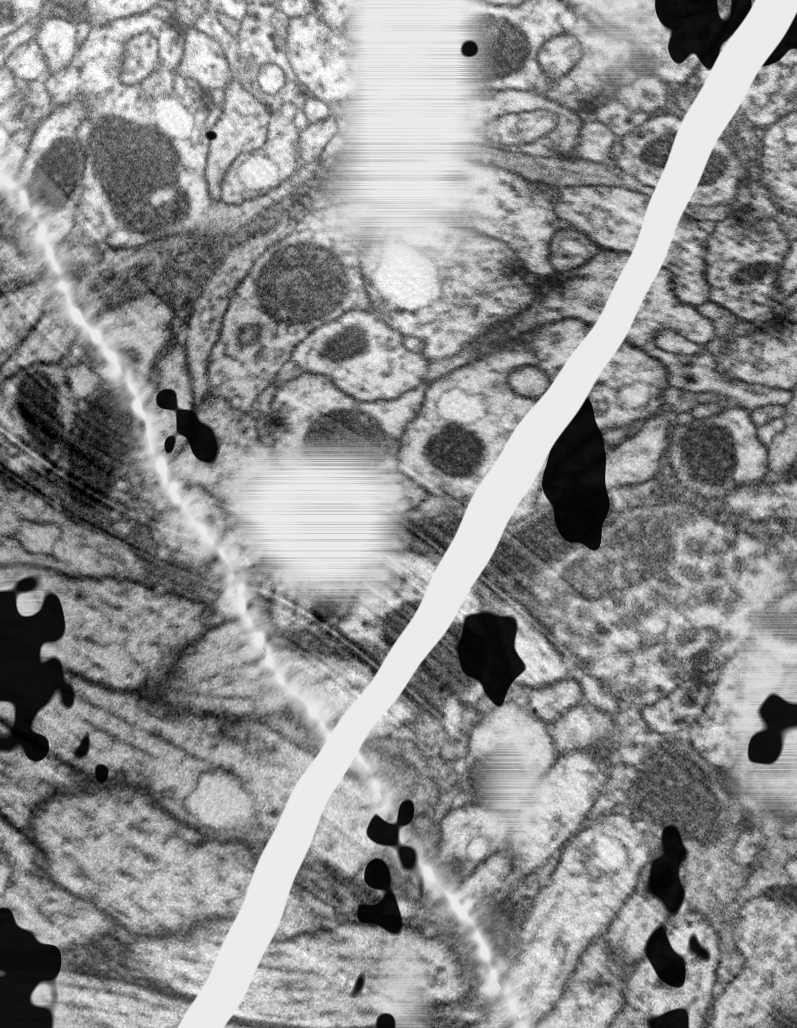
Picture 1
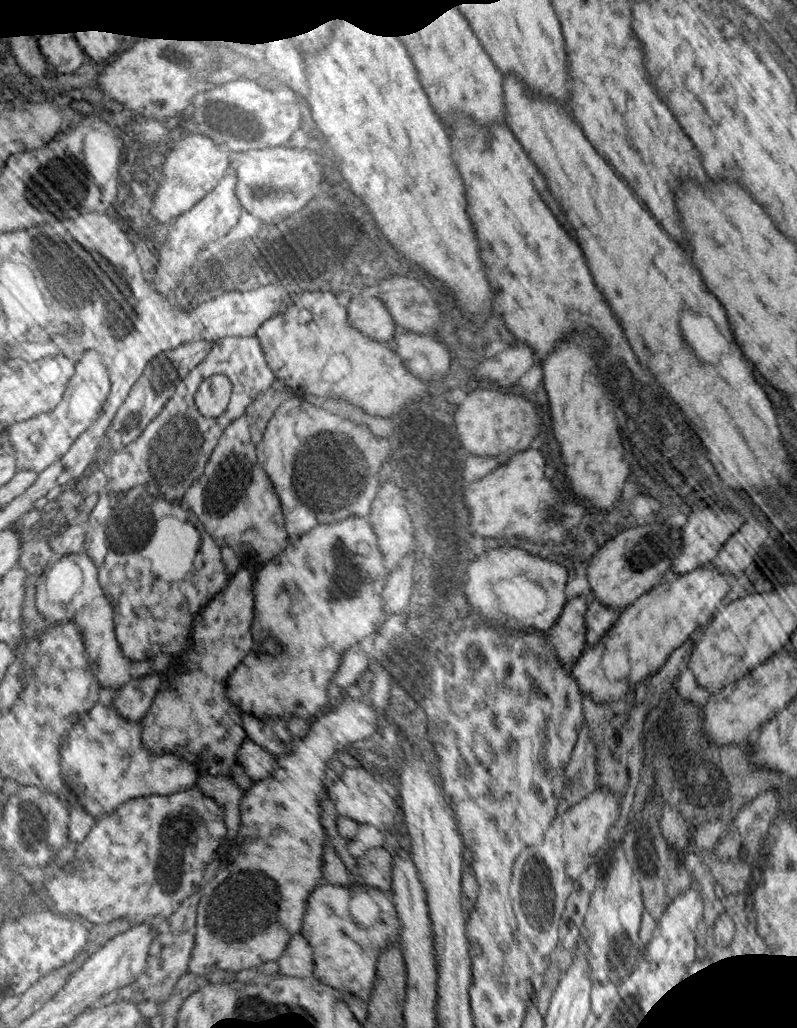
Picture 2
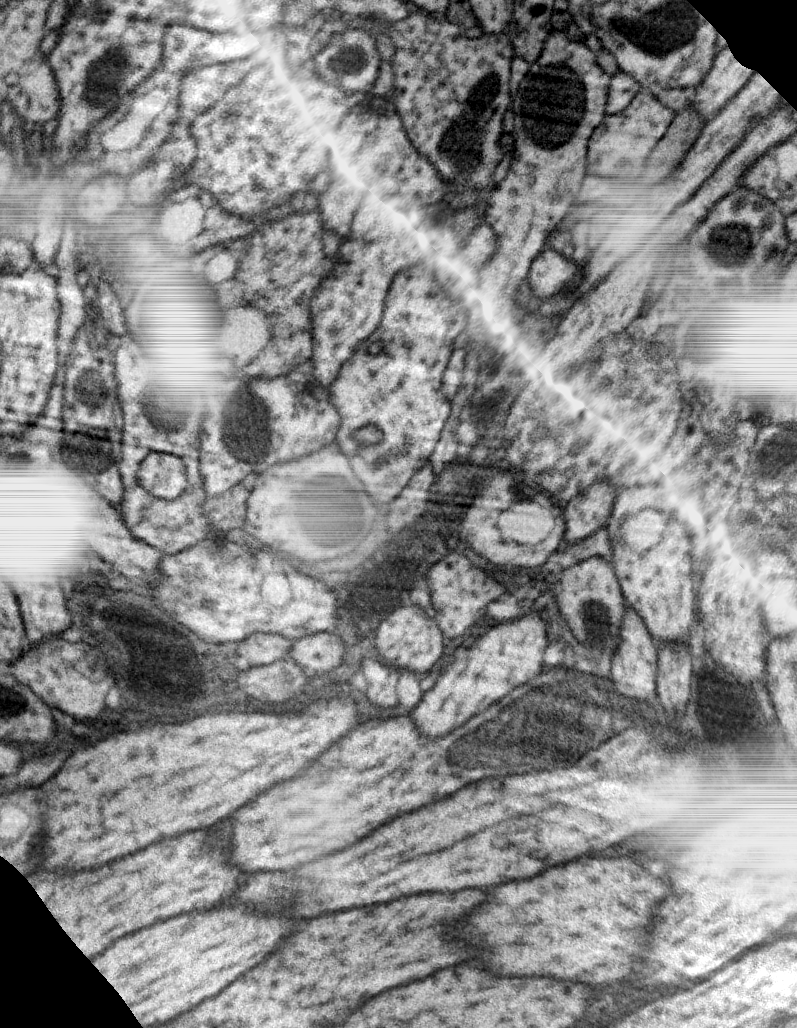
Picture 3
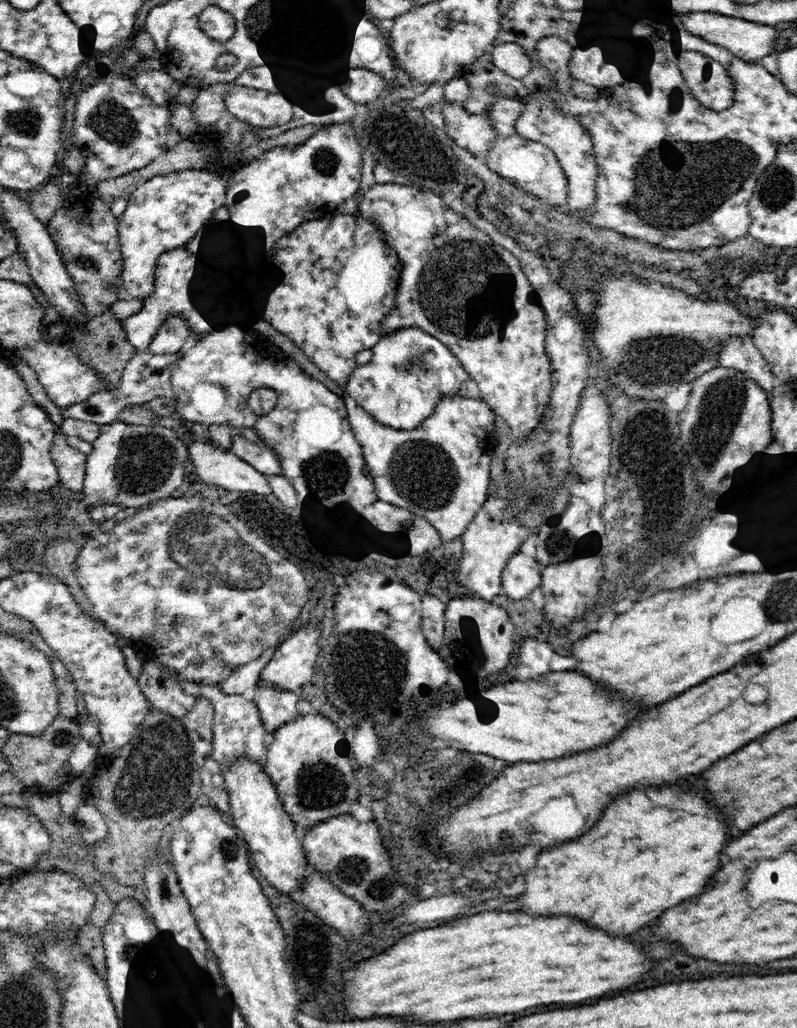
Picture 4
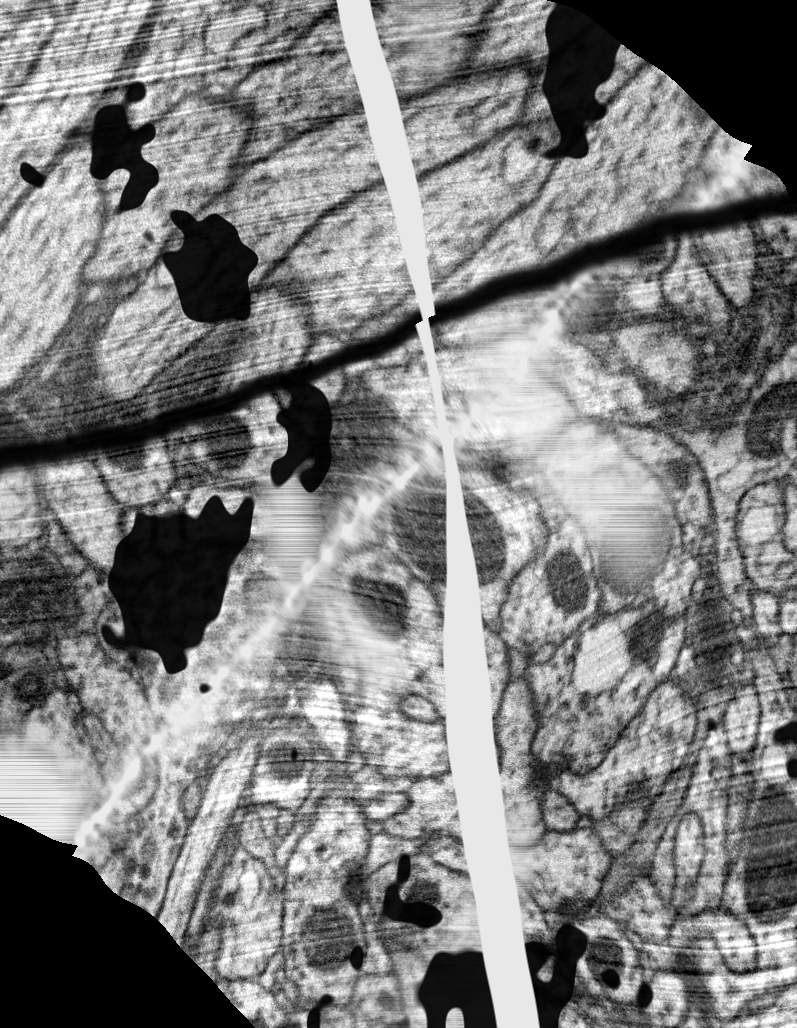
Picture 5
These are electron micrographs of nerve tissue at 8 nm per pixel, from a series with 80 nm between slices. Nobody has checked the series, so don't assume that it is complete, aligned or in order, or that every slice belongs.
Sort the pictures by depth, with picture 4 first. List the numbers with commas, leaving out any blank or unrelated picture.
4, 1, 5, 2, 3

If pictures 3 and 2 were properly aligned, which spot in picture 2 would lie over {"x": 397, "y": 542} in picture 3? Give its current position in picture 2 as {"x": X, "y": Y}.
{"x": 408, "y": 493}

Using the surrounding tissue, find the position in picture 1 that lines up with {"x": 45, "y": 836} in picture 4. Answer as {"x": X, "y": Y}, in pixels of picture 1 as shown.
{"x": 787, "y": 859}

